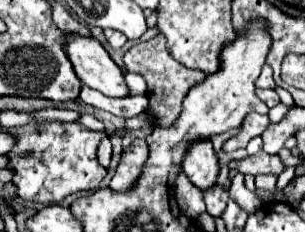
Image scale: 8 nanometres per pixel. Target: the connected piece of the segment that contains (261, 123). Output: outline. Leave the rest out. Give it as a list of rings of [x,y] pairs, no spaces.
[[[251,112],[251,114],[245,118],[243,130],[241,130],[237,136],[229,138],[229,142],[223,144],[223,152],[233,152],[233,150],[237,150],[237,148],[245,148],[247,142],[249,142],[253,136],[261,136],[267,126],[269,126],[269,118],[267,118],[267,116],[261,116],[261,114],[257,114],[257,112]]]

